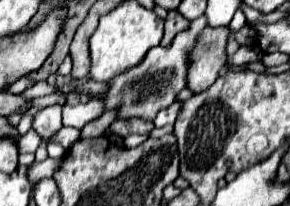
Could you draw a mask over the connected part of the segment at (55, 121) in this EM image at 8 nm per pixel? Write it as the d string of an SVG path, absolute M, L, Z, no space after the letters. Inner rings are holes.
M54 104L54 106L48 106L48 108L40 110L40 112L34 116L32 128L34 128L44 140L48 140L54 132L58 132L58 130L62 128L62 106L60 106L60 104Z

